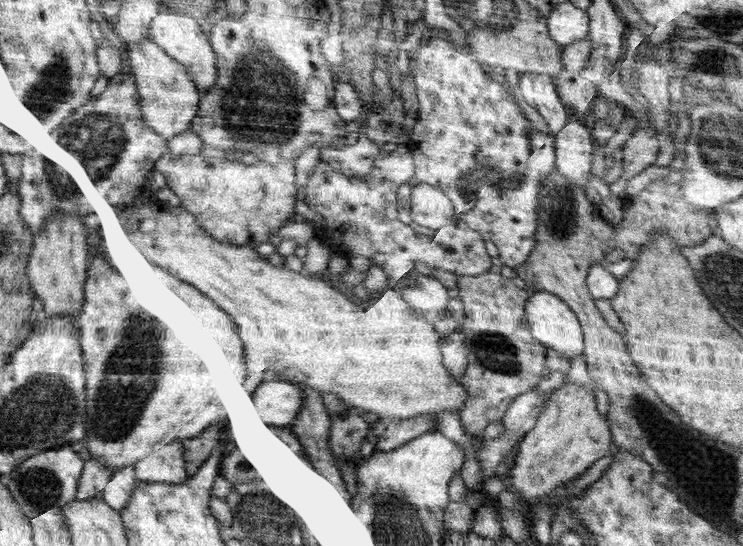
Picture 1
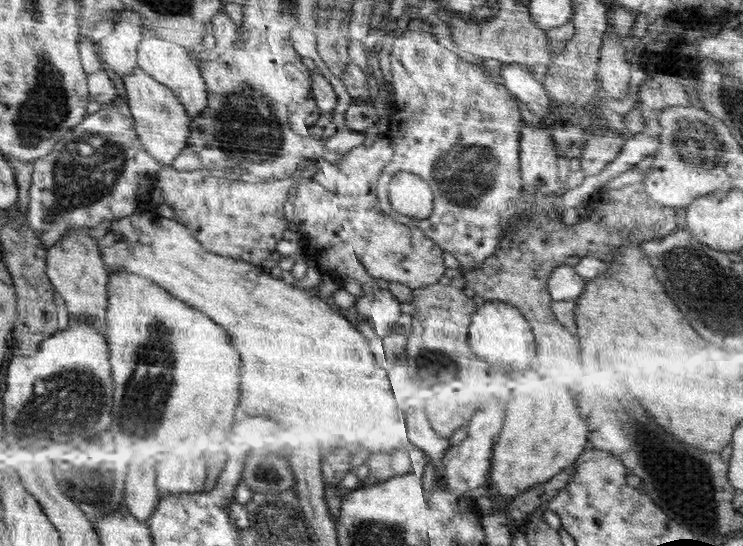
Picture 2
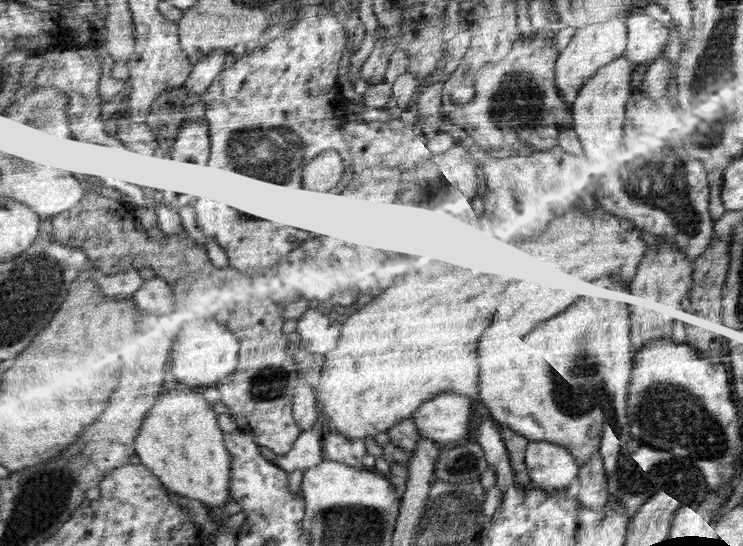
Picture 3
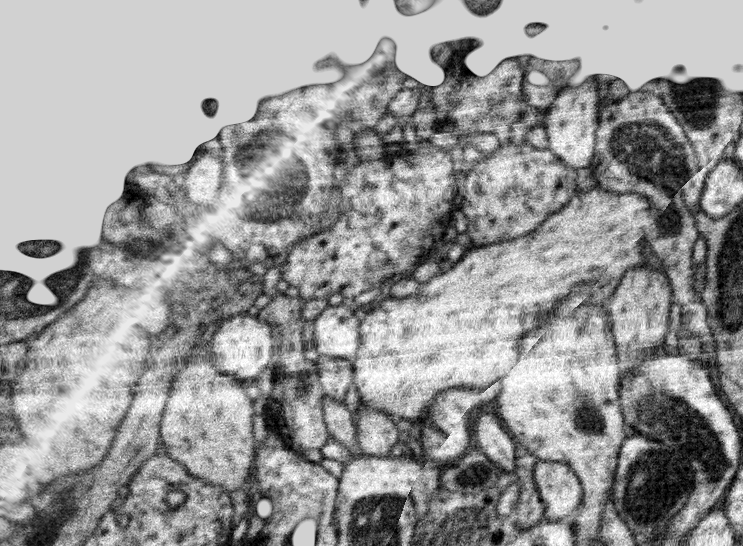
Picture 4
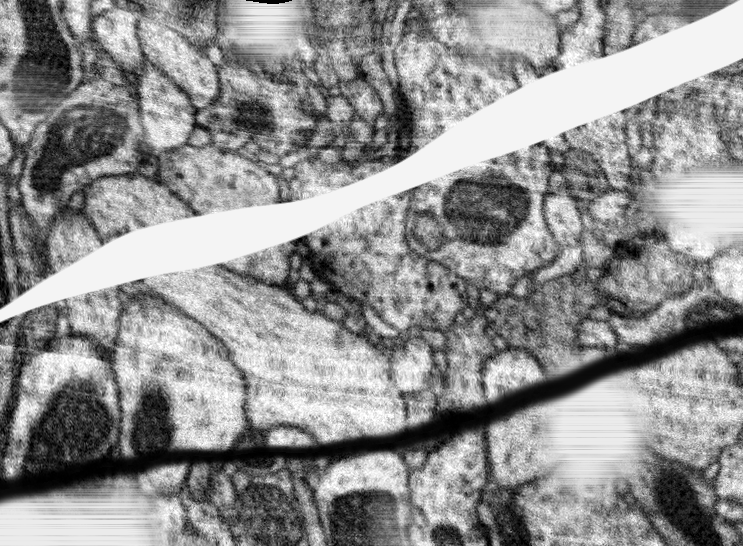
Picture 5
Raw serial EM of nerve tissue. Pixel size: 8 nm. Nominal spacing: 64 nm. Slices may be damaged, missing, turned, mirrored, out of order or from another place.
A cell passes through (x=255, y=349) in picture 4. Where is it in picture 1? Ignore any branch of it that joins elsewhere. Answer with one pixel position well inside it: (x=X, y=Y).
(x=552, y=321)

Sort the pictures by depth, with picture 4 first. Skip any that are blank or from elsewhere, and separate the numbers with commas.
4, 5, 3, 2, 1

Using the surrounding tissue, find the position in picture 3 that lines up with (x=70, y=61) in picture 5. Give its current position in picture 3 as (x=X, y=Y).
(x=690, y=79)

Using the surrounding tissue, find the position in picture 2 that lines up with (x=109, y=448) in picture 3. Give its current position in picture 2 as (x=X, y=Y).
(x=613, y=430)

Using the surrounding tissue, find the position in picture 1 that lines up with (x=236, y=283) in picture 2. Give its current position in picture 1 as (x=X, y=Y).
(x=234, y=270)

